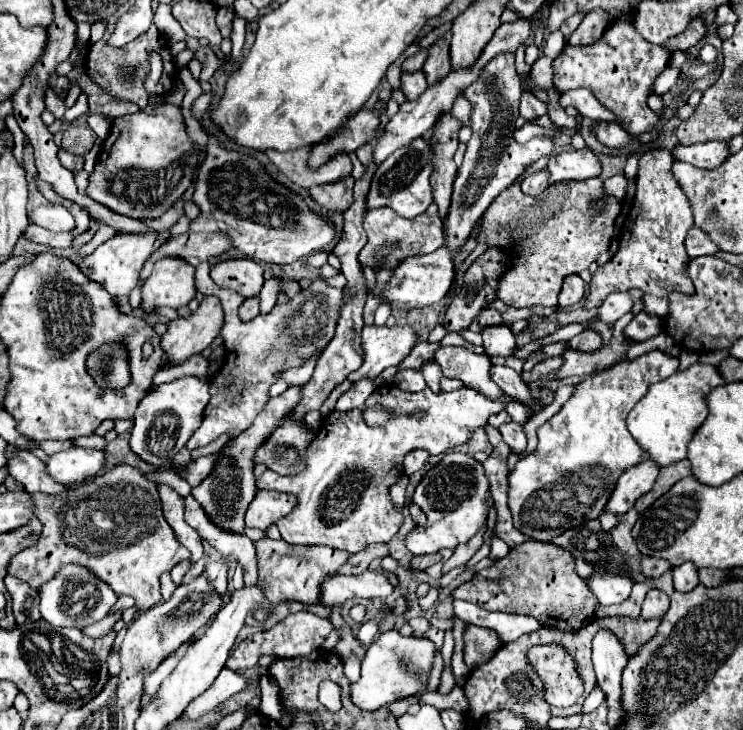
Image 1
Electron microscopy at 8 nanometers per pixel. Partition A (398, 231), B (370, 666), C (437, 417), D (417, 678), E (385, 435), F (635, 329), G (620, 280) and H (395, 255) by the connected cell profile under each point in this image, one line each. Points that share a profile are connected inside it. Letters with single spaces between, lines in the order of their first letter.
A H
B D
C E
F
G

